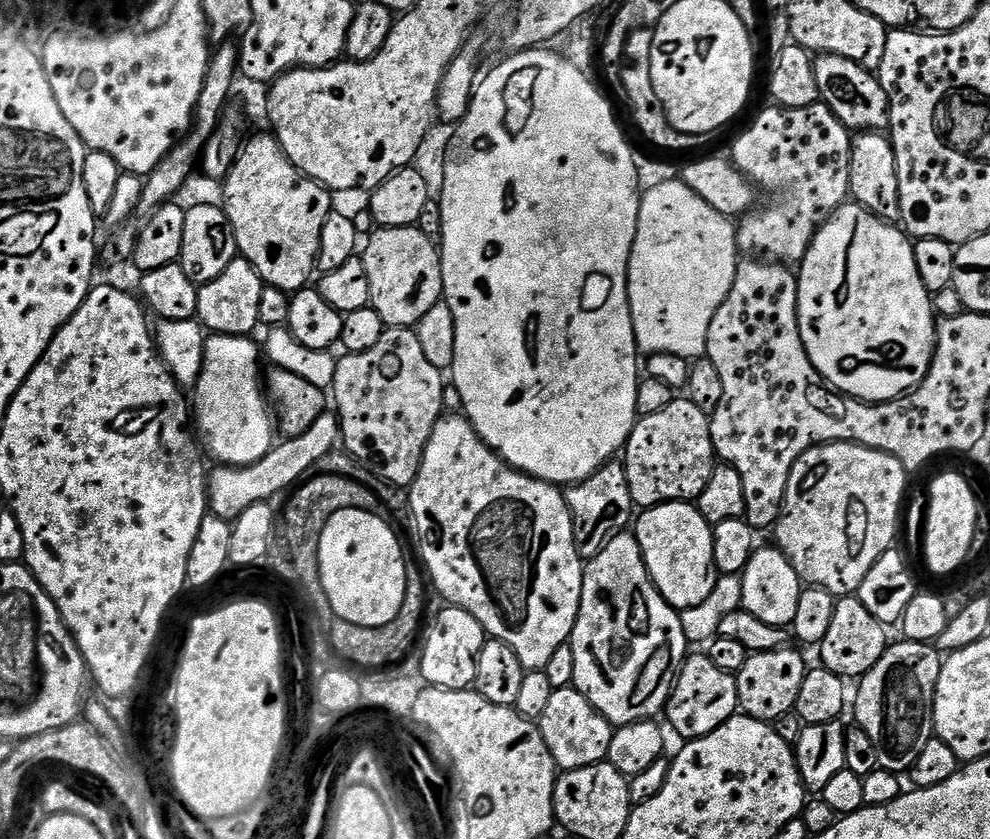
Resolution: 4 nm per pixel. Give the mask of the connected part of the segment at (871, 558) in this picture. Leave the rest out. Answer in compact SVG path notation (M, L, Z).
M818 444L805 450L802 458L790 470L784 505L774 525L775 547L794 566L801 581L813 588L824 588L831 596L851 596L859 593L866 574L895 544L896 527L900 524L900 503L908 488L909 473L885 452L861 444Z

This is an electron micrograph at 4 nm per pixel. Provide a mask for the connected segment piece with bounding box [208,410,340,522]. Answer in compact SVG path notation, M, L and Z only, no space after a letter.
M325 410L318 422L314 422L314 426L306 430L306 434L281 439L281 444L279 441L258 462L247 466L216 466L208 476L208 503L211 515L235 522L252 504L271 501L271 496L278 495L283 488L291 489L297 482L303 481L319 460L324 460L331 454L332 447L335 444L337 447L339 440L340 421L335 411Z

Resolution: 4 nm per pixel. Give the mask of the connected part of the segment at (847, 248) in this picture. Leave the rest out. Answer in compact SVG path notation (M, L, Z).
M845 202L825 220L814 234L814 238L810 242L810 250L806 250L804 259L798 265L796 282L798 286L798 318L806 354L812 365L818 370L818 374L824 379L825 384L835 388L843 395L853 396L855 400L862 400L865 404L885 404L913 392L926 378L926 374L930 370L930 362L934 358L938 317L935 308L932 307L933 293L929 292L928 287L922 282L922 274L918 274L918 262L914 262L912 246L913 241L908 233L897 227L895 223L868 212L860 204Z

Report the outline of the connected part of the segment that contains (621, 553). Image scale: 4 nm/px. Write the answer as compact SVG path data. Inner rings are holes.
M625 530L610 538L598 555L587 561L582 602L570 643L574 650L572 684L613 726L651 720L667 709L672 687L676 685L676 675L690 655L690 645L686 630L682 630L680 612L670 607L654 586L642 550L631 531Z

